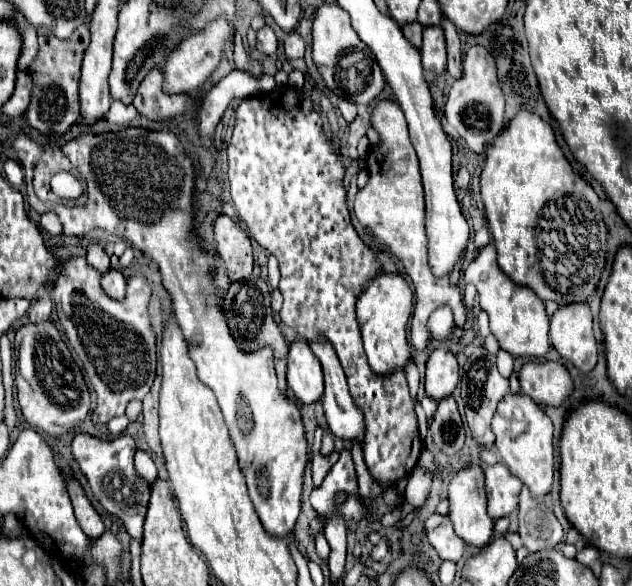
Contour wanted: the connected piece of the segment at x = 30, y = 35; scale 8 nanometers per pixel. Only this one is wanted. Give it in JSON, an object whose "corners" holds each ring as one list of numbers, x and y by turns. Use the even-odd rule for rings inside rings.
{"corners":[[21,20,19,26,21,26,21,34,23,34,23,52,19,56,19,68,27,70,31,66,31,62,37,58,39,42,37,42,37,32,27,22]]}

